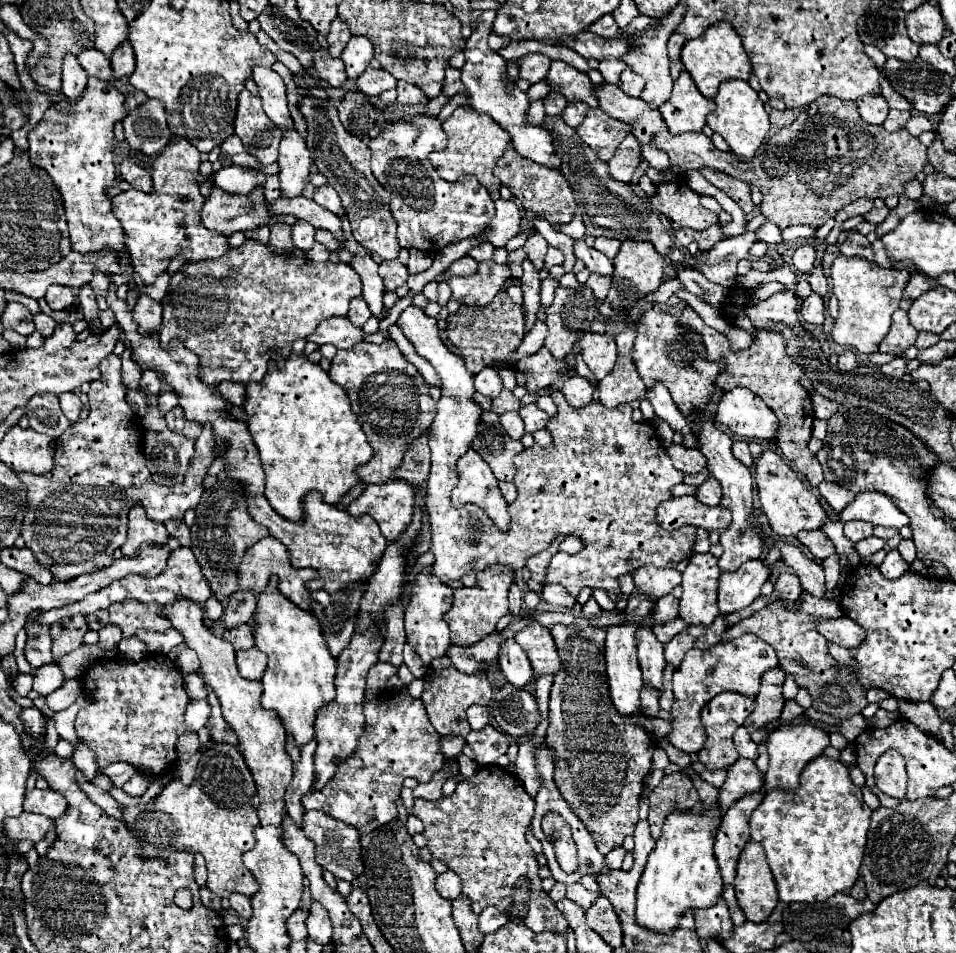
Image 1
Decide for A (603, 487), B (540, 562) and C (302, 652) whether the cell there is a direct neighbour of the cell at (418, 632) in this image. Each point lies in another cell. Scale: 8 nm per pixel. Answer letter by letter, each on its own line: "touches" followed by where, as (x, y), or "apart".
A: touches (436, 576)
B: apart
C: apart

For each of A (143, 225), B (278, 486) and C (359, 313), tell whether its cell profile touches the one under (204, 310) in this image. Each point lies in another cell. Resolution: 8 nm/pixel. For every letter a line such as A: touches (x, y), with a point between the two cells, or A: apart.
A: touches (208, 258)
B: touches (267, 367)
C: touches (349, 303)

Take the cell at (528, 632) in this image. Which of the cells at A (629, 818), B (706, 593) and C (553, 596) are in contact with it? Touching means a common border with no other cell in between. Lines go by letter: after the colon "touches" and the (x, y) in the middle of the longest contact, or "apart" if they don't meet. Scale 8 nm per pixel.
A: touches (557, 651)
B: apart
C: apart

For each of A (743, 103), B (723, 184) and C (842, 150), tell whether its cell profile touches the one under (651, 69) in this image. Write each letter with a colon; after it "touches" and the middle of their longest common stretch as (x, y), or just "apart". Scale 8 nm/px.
A: apart
B: apart
C: touches (647, 103)

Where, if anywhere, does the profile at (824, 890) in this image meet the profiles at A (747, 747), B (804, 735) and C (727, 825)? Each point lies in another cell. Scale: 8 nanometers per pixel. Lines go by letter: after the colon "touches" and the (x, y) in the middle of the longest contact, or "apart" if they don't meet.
A: apart
B: touches (799, 777)
C: touches (752, 813)

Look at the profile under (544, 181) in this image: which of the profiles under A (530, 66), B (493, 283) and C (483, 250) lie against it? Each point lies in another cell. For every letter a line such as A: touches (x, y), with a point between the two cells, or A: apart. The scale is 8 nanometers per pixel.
A: apart
B: apart
C: apart

